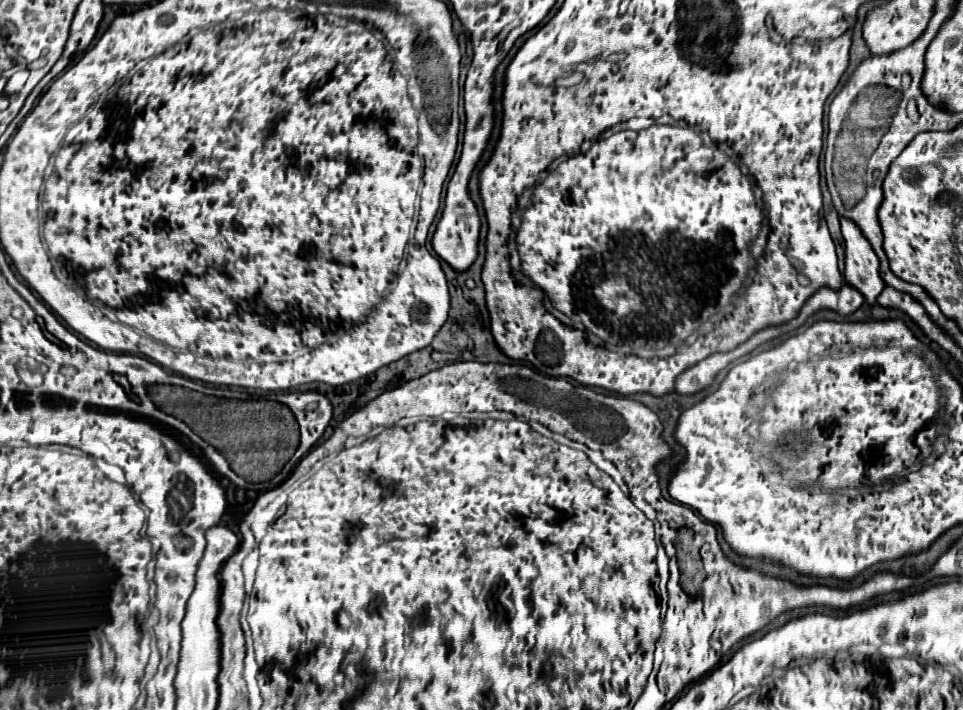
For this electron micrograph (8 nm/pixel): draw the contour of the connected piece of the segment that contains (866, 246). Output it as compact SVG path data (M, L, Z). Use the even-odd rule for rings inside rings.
M841 216L841 232L847 244L843 278L853 284L869 304L873 304L885 286L879 272L879 258L873 252L869 240L865 240L865 234L855 224L855 220Z

